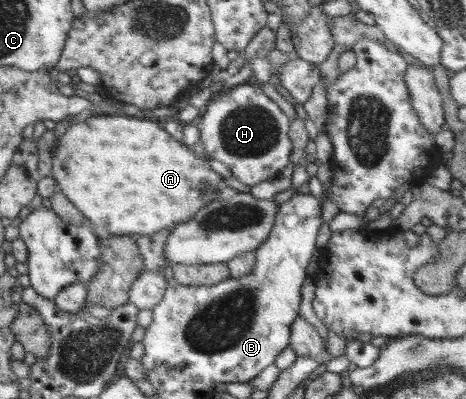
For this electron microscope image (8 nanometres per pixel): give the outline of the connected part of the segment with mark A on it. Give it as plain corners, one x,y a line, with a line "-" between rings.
126,111
114,115
103,115
99,113
91,116
90,119
84,122
72,121
66,132
59,136
55,146
55,156
52,157
52,176
55,178
55,182
57,182
59,191
67,196
67,199
71,201
90,223
105,227
111,234
117,236
133,237
135,234
151,236
162,230
171,231
171,229
177,226
177,223
189,221
199,209
203,209
205,205
209,205
211,201
215,201
220,197
220,190
223,186
224,178
209,166
209,159
193,153
191,147
186,146
184,143
173,138
172,135
169,135
159,122
152,122
139,115
127,115

